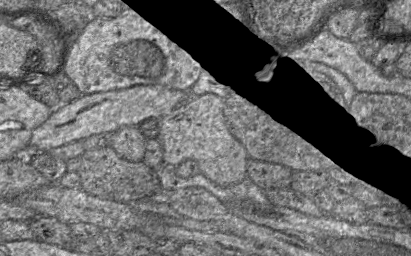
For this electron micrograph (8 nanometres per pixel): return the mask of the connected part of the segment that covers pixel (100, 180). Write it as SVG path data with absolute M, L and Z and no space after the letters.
M111 147L86 150L81 156L77 173L80 176L81 189L102 199L132 204L160 191L159 179L154 169L144 161L129 162L119 157Z

